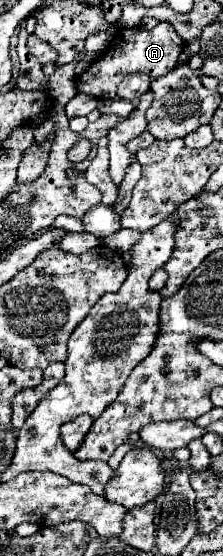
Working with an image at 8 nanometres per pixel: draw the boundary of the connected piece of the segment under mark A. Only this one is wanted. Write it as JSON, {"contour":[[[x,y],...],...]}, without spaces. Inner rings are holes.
{"contour":[[[160,22],[152,30],[144,30],[144,28],[120,28],[118,34],[116,34],[116,38],[112,40],[110,48],[102,54],[102,58],[94,60],[92,66],[82,76],[76,78],[76,88],[78,88],[78,92],[90,94],[94,98],[114,100],[118,84],[128,74],[140,72],[140,74],[148,74],[150,78],[160,78],[160,76],[164,76],[166,72],[170,72],[176,66],[178,56],[182,54],[182,48],[184,48],[182,38],[166,22]]]}

